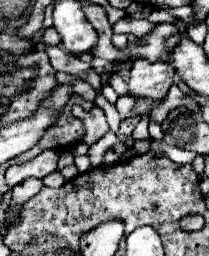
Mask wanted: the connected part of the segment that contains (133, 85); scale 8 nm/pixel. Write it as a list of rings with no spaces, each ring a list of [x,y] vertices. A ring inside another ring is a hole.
[[[135,60],[129,72],[129,94],[135,98],[151,98],[163,100],[173,84],[175,70],[169,64],[153,62],[147,64],[145,60]]]

